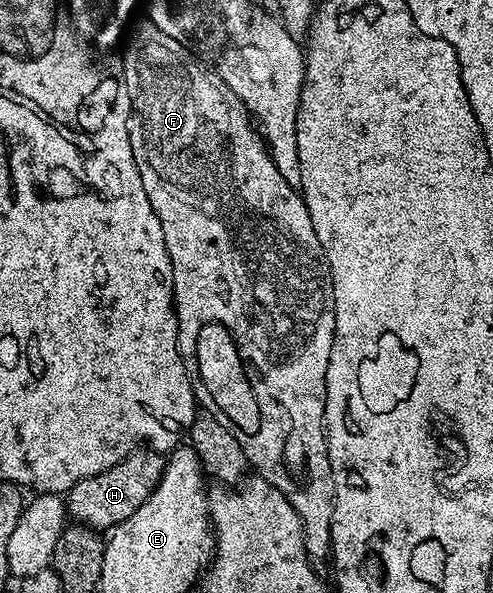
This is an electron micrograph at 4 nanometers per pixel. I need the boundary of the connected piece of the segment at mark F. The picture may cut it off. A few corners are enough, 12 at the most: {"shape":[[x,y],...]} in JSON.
{"shape":[[143,22],[131,146],[196,402],[331,556],[333,283],[246,107]]}

